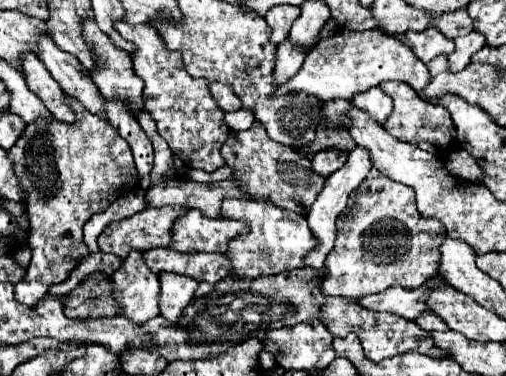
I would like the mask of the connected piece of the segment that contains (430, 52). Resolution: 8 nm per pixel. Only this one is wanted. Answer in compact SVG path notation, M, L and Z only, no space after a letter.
M430 26L424 32L410 32L410 34L406 34L406 38L410 40L412 52L424 64L428 64L438 54L450 54L454 50L454 40L446 38L444 34L438 34L438 30L434 30L434 26Z

